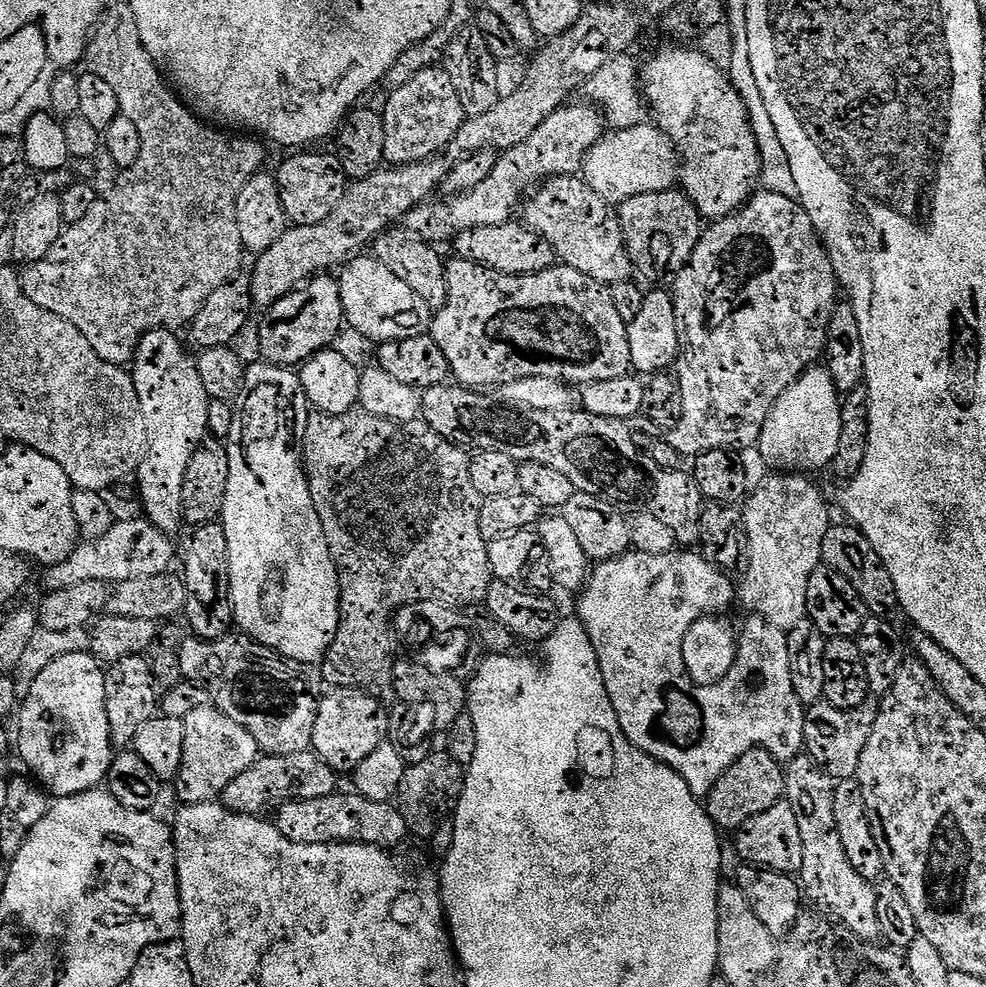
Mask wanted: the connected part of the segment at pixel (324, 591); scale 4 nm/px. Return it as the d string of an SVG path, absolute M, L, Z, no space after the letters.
M267 362L259 363L247 365L242 395L238 400L238 411L226 441L230 458L230 482L226 482L226 502L222 523L228 547L232 614L238 628L244 631L241 633L247 634L258 644L265 644L271 652L277 652L281 658L297 660L303 664L319 665L327 657L328 651L332 649L332 643L335 642L340 629L340 572L336 569L336 560L332 556L324 527L316 513L314 498L310 494L308 485L308 473L304 471L304 435L310 405L299 375L291 367Z

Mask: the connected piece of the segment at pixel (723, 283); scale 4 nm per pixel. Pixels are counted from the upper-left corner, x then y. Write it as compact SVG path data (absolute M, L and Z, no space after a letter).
M763 190L757 191L744 207L732 212L726 218L711 221L701 231L700 240L694 246L694 254L688 260L688 265L674 277L670 284L672 300L676 303L676 321L680 327L680 355L678 357L678 379L682 390L682 420L684 432L692 436L688 444L695 450L743 450L760 443L762 426L778 398L800 376L817 363L816 360L825 355L828 347L828 327L838 303L838 281L836 271L830 262L828 252L824 248L820 235L814 230L814 222L810 222L810 214L796 200L786 198L782 194L774 194Z

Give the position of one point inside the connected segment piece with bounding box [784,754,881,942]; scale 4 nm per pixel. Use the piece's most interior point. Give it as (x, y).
(828, 877)

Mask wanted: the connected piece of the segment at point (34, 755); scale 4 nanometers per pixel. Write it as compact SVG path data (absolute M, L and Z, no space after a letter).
M88 652L66 654L34 678L19 705L20 756L27 771L53 797L90 792L108 779L114 745L106 714L105 675L100 661Z

